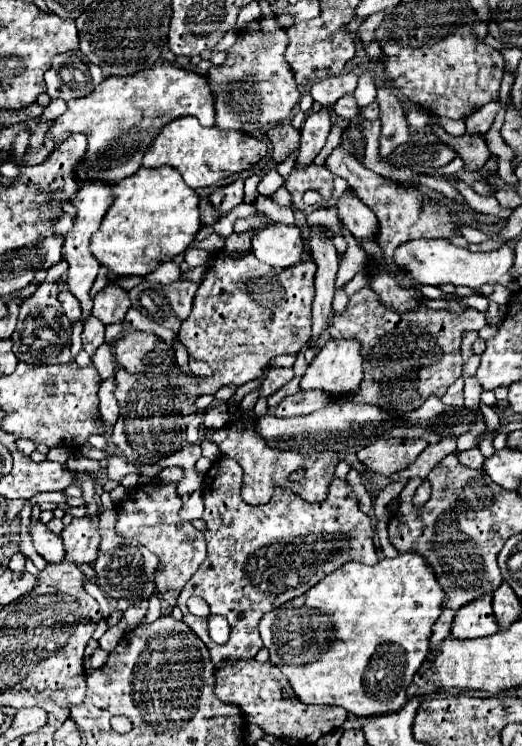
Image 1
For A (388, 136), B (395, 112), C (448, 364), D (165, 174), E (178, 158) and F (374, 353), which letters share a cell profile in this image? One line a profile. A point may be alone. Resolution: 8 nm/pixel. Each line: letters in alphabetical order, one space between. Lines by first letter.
A B
C F
D
E

